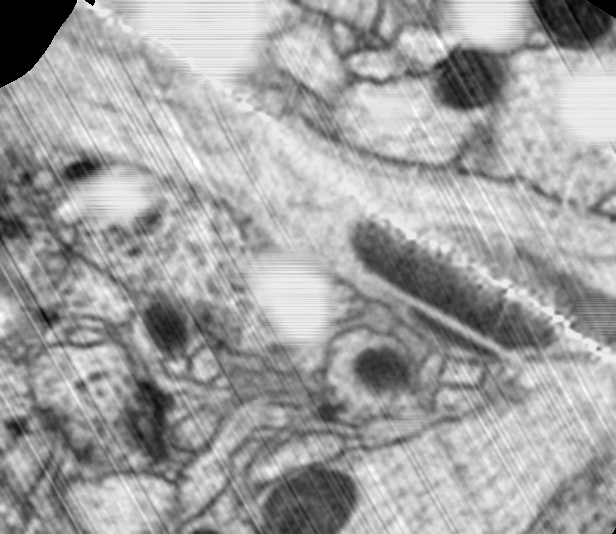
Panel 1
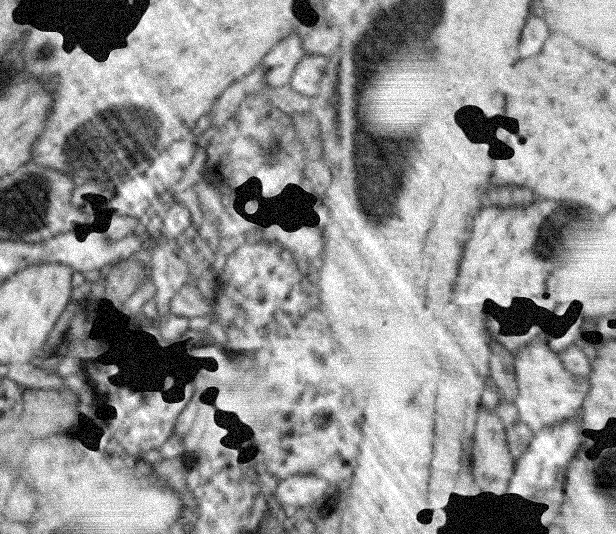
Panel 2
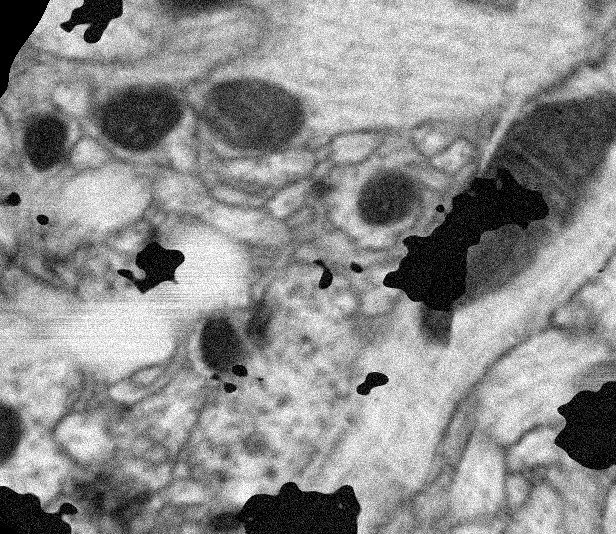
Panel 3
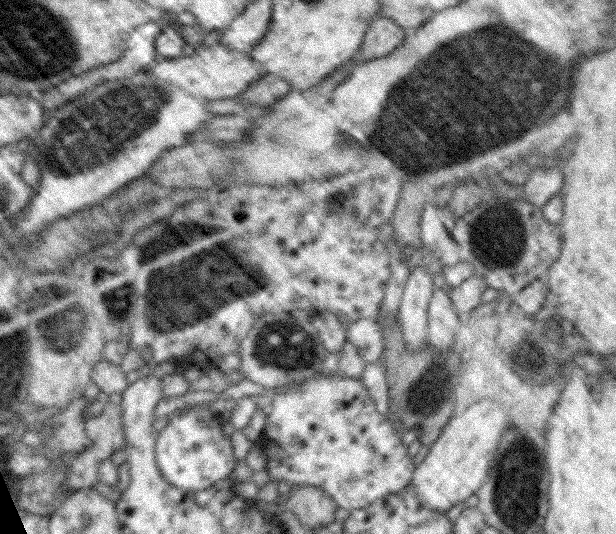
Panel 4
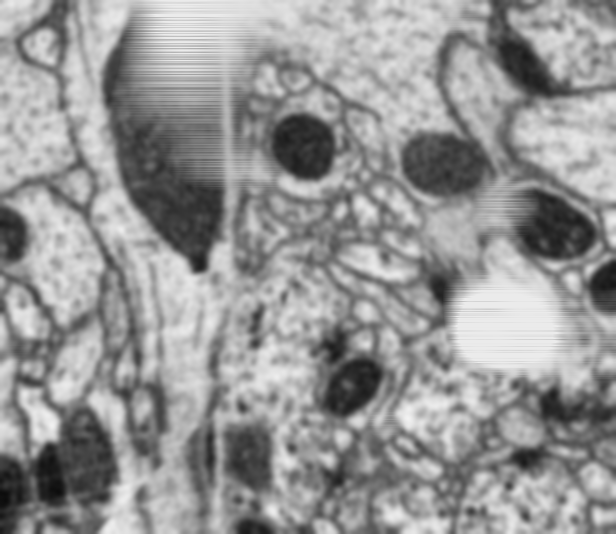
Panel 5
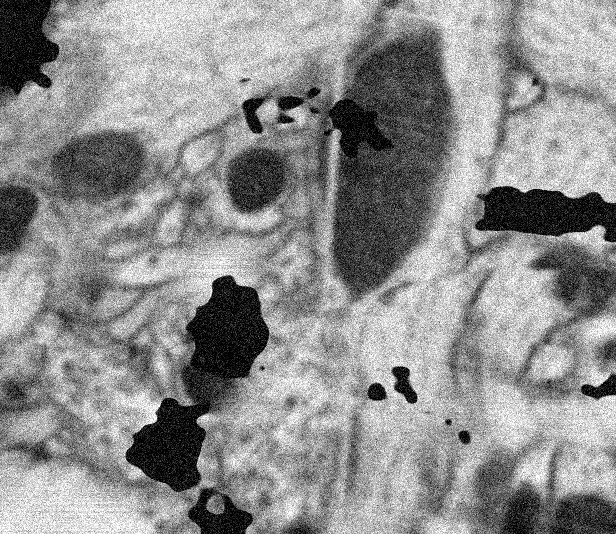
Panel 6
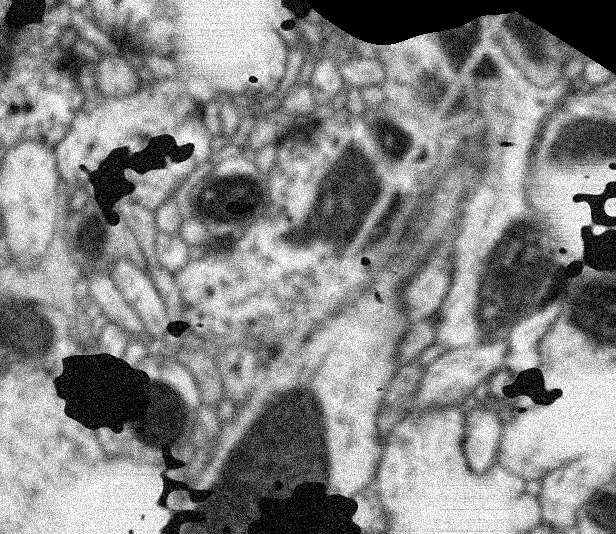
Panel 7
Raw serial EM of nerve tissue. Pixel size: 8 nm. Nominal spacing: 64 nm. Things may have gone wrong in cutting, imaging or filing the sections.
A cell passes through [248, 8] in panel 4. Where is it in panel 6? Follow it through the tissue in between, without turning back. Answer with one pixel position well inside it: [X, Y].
[558, 361]

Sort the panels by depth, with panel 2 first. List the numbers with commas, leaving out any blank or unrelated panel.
2, 1, 3, 6, 5, 7, 4

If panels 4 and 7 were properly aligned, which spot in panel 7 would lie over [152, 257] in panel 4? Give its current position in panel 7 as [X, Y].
[393, 199]

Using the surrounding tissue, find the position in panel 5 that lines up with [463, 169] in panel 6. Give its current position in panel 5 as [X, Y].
[96, 129]

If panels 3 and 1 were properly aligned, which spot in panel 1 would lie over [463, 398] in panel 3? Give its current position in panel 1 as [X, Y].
[344, 144]

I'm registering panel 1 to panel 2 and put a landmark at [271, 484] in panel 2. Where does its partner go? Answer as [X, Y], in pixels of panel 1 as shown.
[68, 231]

